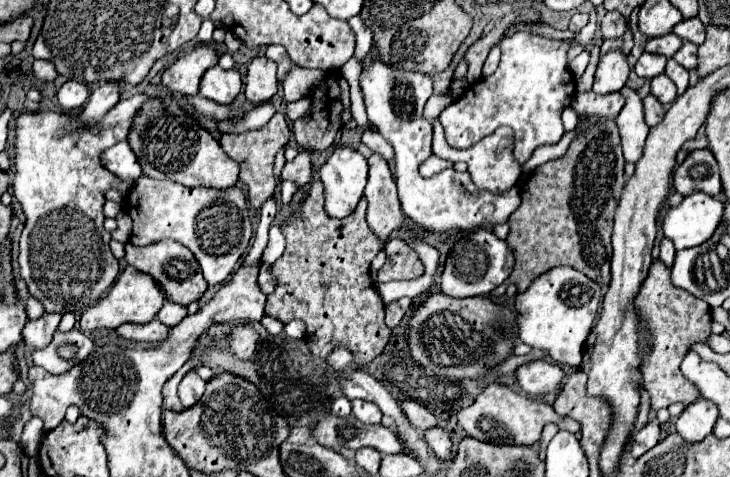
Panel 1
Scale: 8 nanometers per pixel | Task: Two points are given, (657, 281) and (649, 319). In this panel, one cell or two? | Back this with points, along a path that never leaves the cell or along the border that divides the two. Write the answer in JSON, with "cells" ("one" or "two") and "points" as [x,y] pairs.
{"cells":"one","points":[[651,300]]}

